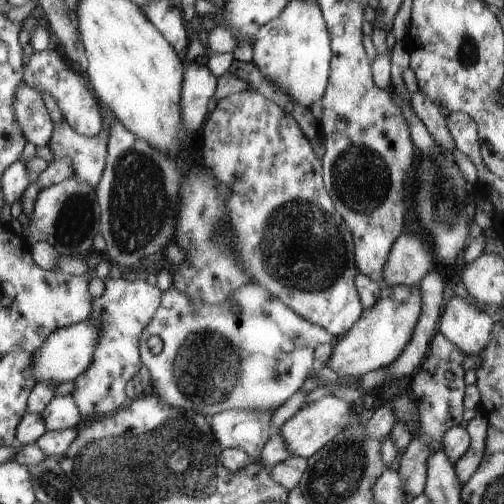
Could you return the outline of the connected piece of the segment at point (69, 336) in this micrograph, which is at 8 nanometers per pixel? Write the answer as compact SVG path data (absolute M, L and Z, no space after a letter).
M92 318L61 327L44 344L41 352L36 354L36 364L32 368L32 376L36 376L36 380L39 382L56 382L58 385L68 382L68 380L78 379L94 362L95 350L99 346L102 335L103 329Z

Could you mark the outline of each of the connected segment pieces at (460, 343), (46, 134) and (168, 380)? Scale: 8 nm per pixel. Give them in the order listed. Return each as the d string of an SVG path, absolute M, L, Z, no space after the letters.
M454 297L440 318L440 333L471 356L479 355L491 343L495 323L492 316L471 301Z
M24 83L17 95L15 112L16 120L19 121L20 129L23 130L28 143L36 147L48 146L54 134L54 124L41 94Z
M254 282L236 288L221 304L208 304L170 287L164 292L163 304L154 319L144 328L144 334L148 338L159 336L164 343L160 354L152 354L150 348L144 354L144 366L152 375L149 390L158 394L168 406L210 417L229 409L278 409L299 391L308 374L317 368L315 352L320 344L331 344L336 340L326 329L299 316L279 297Z

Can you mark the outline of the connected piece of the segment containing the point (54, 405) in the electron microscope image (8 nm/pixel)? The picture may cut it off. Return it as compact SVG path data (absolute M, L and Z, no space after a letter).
M72 394L54 397L41 414L44 422L46 422L47 431L78 428L84 421Z

